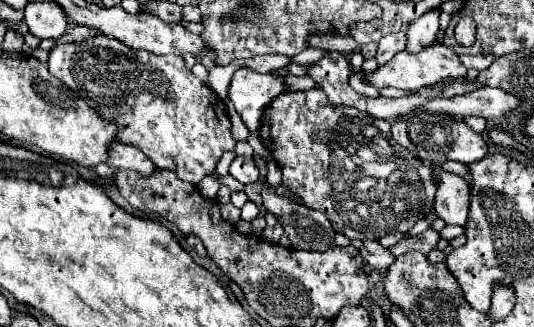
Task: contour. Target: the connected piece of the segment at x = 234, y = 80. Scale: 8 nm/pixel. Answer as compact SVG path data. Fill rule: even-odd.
M239 67L231 77L227 97L233 101L235 111L241 115L247 129L251 133L259 133L263 109L283 91L285 85L281 77L269 73L263 75L249 67Z

